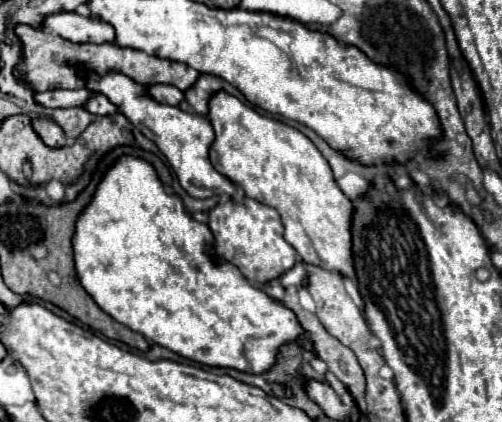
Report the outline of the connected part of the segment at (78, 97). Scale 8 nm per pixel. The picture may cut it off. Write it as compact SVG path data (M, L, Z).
M77 88L77 90L49 90L49 92L37 92L35 100L47 108L71 108L71 106L83 106L91 96L95 96L89 88Z

